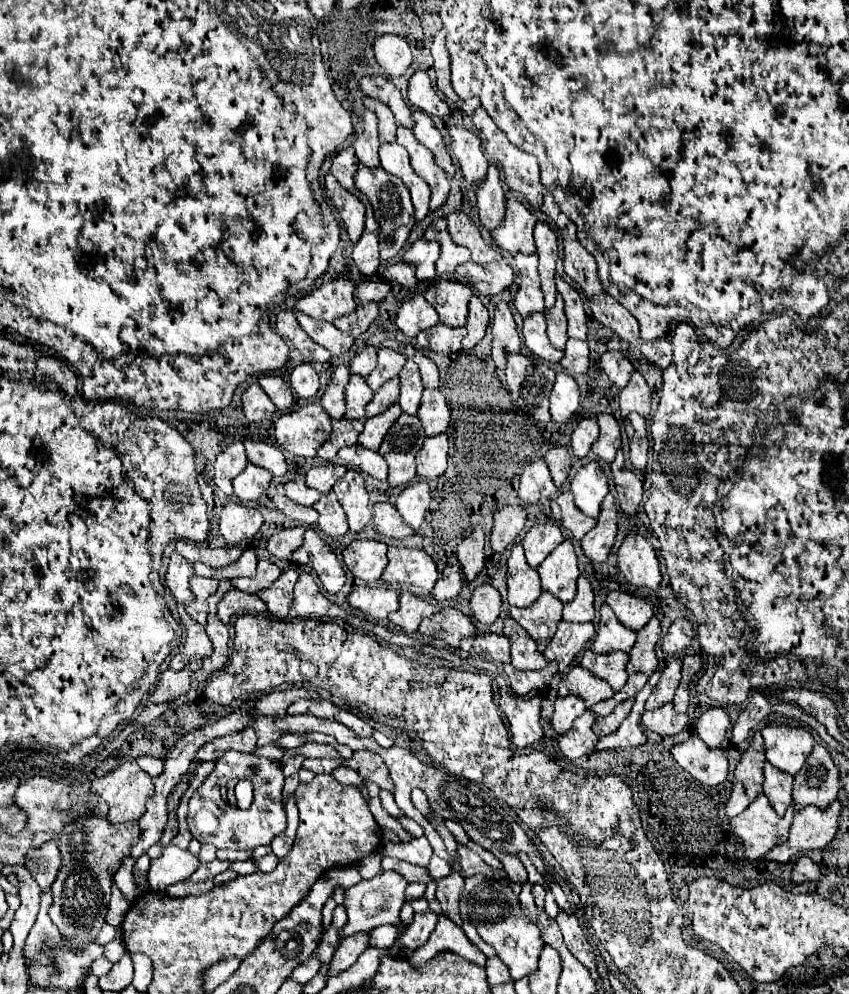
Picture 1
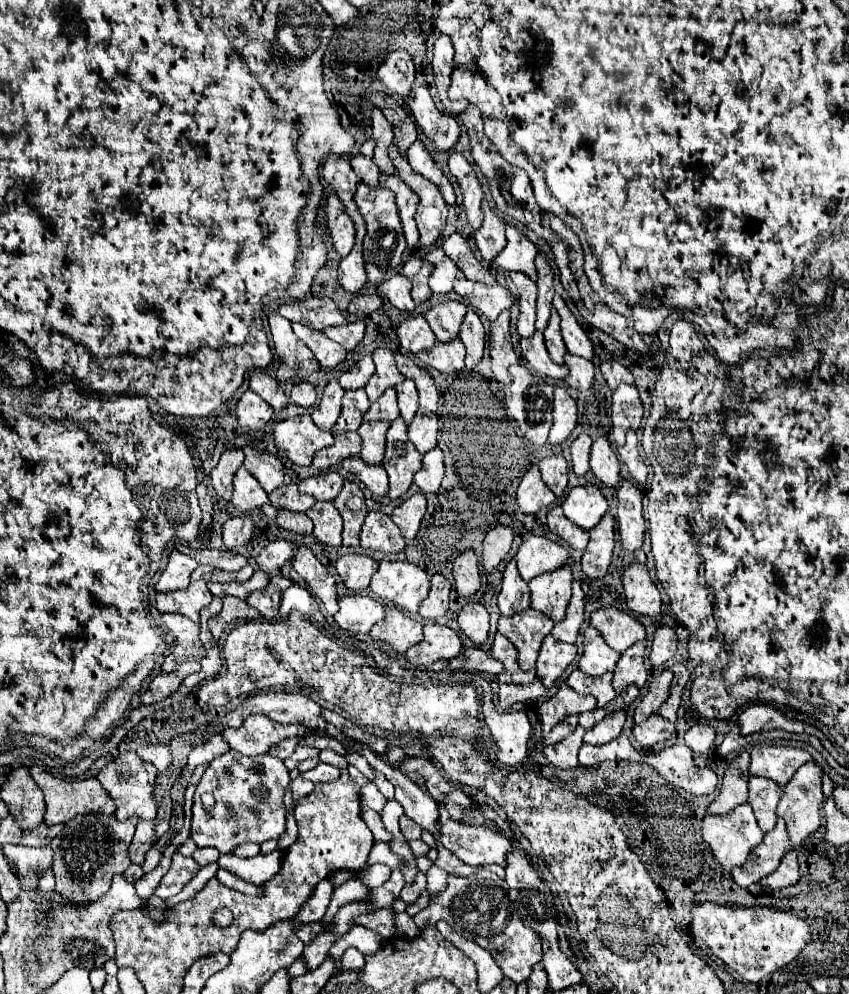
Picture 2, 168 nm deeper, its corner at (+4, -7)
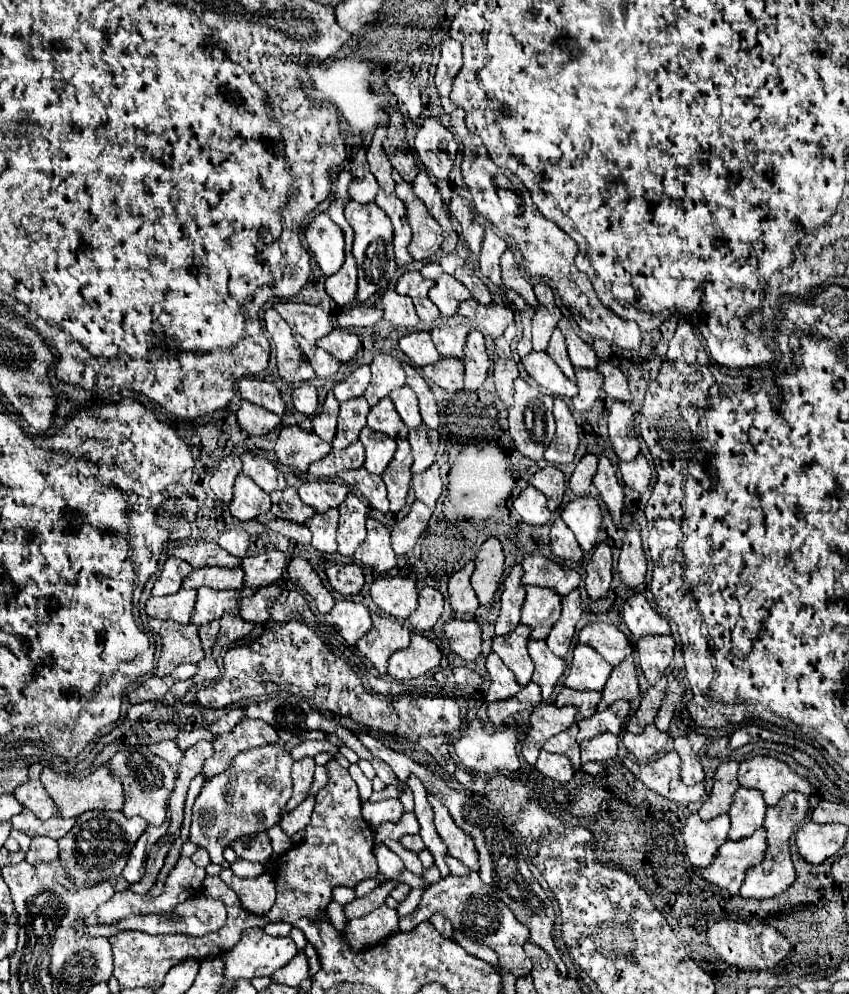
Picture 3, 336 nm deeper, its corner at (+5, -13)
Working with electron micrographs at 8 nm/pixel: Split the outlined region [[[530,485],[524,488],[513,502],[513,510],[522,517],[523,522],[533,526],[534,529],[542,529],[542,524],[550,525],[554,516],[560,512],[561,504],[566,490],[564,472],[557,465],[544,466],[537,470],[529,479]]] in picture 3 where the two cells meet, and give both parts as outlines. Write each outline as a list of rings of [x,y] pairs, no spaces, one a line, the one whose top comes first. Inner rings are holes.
[[[557,465],[544,466],[537,470],[529,479],[530,485],[546,496],[548,509],[554,515],[558,514],[566,490],[564,472]]]
[[[534,486],[524,488],[513,502],[513,510],[522,517],[523,522],[533,526],[534,529],[542,529],[542,524],[550,525],[554,514],[550,512],[546,496]]]

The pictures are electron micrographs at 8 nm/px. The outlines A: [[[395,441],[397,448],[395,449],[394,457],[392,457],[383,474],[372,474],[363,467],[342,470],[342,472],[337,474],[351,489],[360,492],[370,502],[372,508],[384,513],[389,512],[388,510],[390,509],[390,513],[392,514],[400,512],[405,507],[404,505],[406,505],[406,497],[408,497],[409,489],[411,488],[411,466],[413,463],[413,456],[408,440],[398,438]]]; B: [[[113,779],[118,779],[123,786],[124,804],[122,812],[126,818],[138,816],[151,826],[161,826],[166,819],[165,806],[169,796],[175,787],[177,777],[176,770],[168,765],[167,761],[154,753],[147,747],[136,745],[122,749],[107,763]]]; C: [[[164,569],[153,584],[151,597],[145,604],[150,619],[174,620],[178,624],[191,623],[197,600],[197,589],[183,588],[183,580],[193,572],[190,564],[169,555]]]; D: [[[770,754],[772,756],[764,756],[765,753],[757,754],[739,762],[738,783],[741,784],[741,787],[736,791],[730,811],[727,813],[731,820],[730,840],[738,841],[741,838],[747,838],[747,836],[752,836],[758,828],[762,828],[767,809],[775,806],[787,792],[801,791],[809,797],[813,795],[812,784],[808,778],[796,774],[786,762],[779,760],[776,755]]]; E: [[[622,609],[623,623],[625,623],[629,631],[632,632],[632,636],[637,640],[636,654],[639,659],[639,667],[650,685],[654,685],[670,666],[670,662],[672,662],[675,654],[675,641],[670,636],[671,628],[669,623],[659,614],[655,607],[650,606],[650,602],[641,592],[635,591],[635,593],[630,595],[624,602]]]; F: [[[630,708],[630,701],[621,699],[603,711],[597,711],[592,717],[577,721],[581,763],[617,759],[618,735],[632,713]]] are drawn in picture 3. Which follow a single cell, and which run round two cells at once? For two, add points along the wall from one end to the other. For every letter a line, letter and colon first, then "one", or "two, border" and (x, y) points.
A: two, border (381, 475), (386, 487), (389, 508)
B: one
C: two, border (181, 586), (176, 593), (151, 596)
D: two, border (741, 787), (757, 789), (769, 806)
E: two, border (669, 635), (653, 633), (642, 636), (637, 640)
F: two, border (617, 735), (605, 732), (580, 742)

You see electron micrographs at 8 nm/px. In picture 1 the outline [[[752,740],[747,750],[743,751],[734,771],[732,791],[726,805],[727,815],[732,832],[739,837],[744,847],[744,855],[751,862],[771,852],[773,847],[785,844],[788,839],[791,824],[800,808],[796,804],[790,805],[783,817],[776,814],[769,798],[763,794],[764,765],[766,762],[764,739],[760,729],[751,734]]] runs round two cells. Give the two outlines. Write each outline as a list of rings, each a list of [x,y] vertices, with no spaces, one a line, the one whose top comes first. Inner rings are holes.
[[[760,729],[751,734],[752,740],[743,751],[734,771],[732,791],[726,805],[730,818],[740,815],[749,804],[763,794],[764,765],[766,762],[764,739]]]
[[[761,794],[740,815],[730,818],[730,827],[742,842],[746,859],[755,861],[771,852],[773,847],[785,844],[799,810],[793,803],[781,817],[776,814],[769,798]]]

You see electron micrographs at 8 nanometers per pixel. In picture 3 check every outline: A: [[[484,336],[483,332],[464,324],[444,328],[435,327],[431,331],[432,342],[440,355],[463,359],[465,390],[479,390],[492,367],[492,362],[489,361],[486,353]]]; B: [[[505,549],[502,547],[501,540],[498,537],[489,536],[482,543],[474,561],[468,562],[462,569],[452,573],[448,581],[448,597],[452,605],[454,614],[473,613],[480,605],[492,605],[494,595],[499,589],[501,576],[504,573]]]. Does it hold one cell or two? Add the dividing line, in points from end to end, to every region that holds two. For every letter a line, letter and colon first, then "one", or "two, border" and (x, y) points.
A: two, border (471, 329), (462, 346), (463, 358)
B: two, border (473, 561), (474, 568), (470, 577), (470, 583), (480, 604)

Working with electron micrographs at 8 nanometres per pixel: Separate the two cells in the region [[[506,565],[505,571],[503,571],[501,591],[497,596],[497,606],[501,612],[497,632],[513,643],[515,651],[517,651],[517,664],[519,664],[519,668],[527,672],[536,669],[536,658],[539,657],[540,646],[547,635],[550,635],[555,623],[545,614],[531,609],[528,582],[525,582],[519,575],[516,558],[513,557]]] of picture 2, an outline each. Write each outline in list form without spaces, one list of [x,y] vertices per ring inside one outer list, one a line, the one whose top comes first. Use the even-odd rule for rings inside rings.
[[[513,557],[506,565],[497,606],[502,616],[514,616],[530,608],[531,597],[528,582],[519,575],[516,558]]]
[[[522,610],[514,616],[500,616],[497,632],[508,638],[517,651],[517,664],[525,672],[536,669],[543,640],[555,626],[554,620],[532,610]]]

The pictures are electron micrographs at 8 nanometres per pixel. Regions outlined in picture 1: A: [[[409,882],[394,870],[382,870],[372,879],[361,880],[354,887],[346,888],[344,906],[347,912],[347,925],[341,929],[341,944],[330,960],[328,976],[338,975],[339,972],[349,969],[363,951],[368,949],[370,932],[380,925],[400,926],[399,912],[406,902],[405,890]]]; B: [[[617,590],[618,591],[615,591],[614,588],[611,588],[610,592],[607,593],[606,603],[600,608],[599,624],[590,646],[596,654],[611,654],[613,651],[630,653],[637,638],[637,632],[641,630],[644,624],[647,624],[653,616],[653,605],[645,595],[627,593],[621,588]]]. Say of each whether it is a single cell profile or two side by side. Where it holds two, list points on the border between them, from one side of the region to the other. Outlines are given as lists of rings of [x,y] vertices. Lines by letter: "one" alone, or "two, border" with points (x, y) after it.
A: two, border (369, 932), (362, 931), (342, 938)
B: two, border (605, 604), (624, 626), (636, 632)

